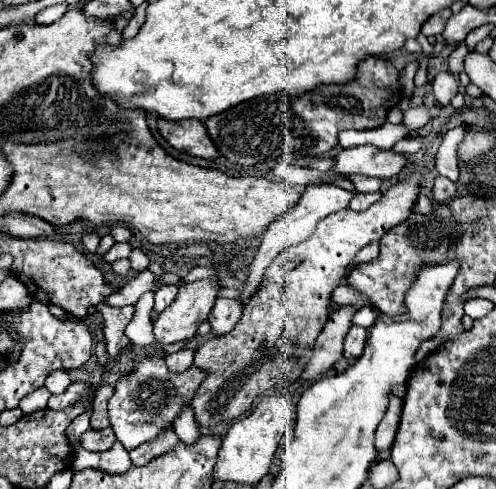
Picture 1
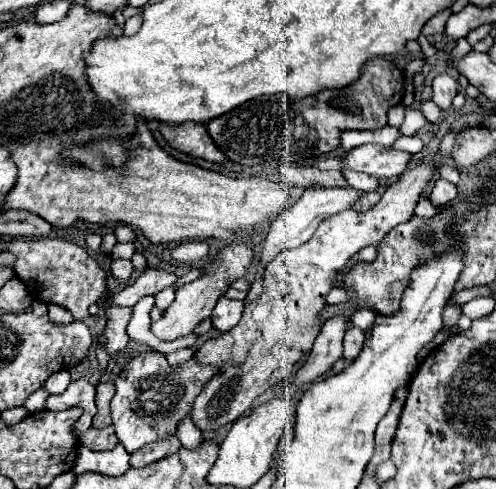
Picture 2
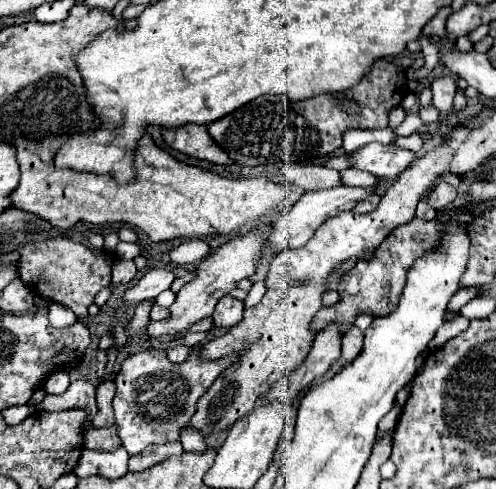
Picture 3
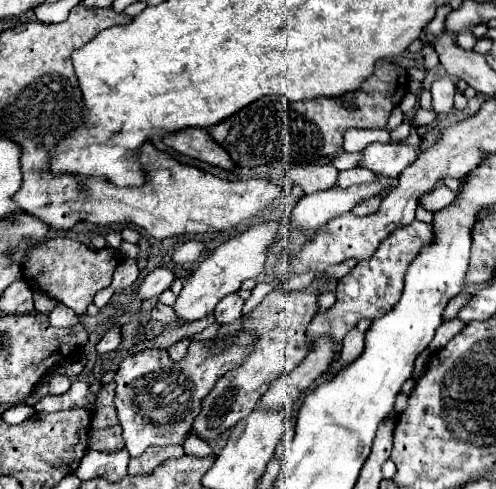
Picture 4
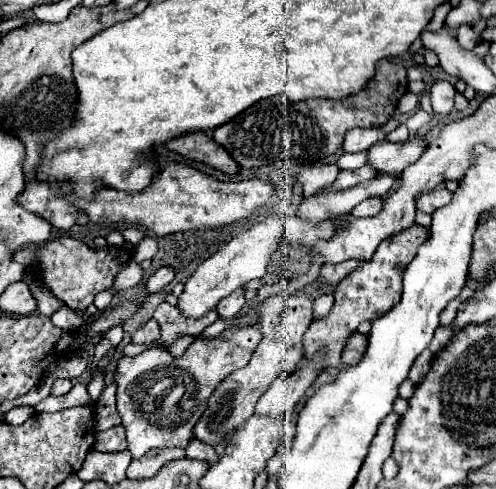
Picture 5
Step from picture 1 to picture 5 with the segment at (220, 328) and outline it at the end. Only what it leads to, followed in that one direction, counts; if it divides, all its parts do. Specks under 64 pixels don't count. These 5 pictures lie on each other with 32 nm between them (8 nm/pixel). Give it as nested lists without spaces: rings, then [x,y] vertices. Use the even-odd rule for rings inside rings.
[[[238,288],[236,292],[232,292],[224,300],[220,300],[220,304],[216,306],[220,318],[234,318],[240,312],[240,308],[246,304],[244,292],[246,292],[246,288]]]

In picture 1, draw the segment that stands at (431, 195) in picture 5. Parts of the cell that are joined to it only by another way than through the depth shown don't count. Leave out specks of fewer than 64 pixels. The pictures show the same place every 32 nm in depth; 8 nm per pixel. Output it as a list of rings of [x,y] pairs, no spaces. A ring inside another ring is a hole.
[[[438,176],[434,180],[434,188],[432,188],[432,200],[434,204],[442,204],[442,202],[448,202],[456,196],[456,184],[450,182],[448,178],[442,178]]]

